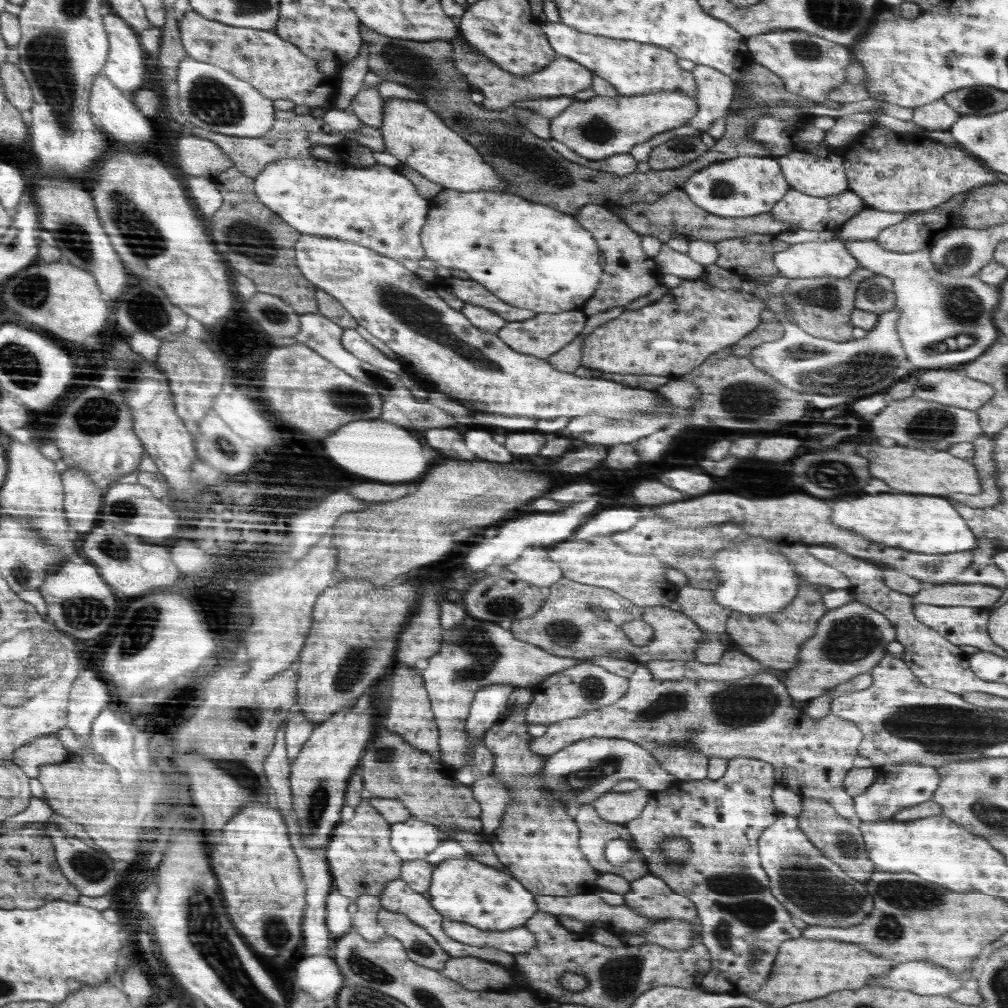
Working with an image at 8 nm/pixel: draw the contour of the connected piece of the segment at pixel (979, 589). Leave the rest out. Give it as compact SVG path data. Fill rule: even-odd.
M946 583L934 588L924 588L913 594L913 602L934 606L967 606L970 608L988 608L1002 596L1002 590L994 586L962 586L960 583Z

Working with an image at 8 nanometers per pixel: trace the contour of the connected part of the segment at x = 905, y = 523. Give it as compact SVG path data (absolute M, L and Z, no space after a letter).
M874 494L858 498L840 498L828 502L832 508L832 524L852 530L870 542L886 544L892 548L922 552L922 554L946 554L958 550L972 550L976 536L964 522L961 514L950 504L952 498L914 496L914 494Z

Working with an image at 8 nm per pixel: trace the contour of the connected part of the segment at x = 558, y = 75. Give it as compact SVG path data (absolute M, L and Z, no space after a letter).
M459 32L449 40L453 46L453 59L456 71L468 81L472 87L478 87L484 97L480 106L495 111L509 110L512 103L519 100L539 99L542 97L573 96L580 90L591 88L593 77L592 71L575 62L571 58L557 55L553 62L546 66L542 72L532 74L528 78L518 78L501 70L494 62L490 61L480 51L472 49L465 38Z

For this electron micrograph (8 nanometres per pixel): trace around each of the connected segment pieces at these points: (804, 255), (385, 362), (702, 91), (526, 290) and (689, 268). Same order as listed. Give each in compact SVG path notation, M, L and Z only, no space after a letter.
M838 239L789 245L786 250L774 254L773 263L778 269L779 276L786 276L791 279L828 276L846 278L860 267L856 258L848 252L845 243Z
M343 329L341 343L356 358L370 363L380 370L400 374L400 376L406 375L406 370L402 370L404 366L400 366L400 364L403 364L400 360L390 359L387 355L384 355L379 349L366 341L356 329Z
M697 65L692 75L698 87L695 101L699 107L696 114L687 120L687 125L702 130L702 143L711 148L716 140L706 130L714 120L728 113L735 92L734 80L714 68L702 65Z
M442 189L429 199L428 218L420 238L425 257L446 268L464 270L494 296L516 308L544 313L580 311L598 288L603 268L597 242L576 219L550 206L522 200L518 195L490 191L460 192Z
M662 243L660 252L653 259L662 274L675 274L683 280L696 279L704 272L704 265L692 260L687 253L670 248L666 243Z

